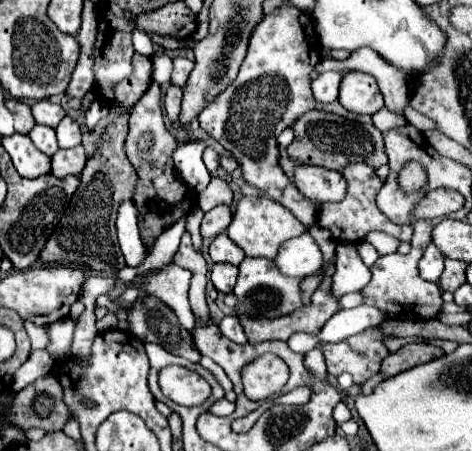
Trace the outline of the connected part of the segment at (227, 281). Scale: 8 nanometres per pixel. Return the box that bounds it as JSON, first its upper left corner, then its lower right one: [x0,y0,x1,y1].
[211,263,237,293]

